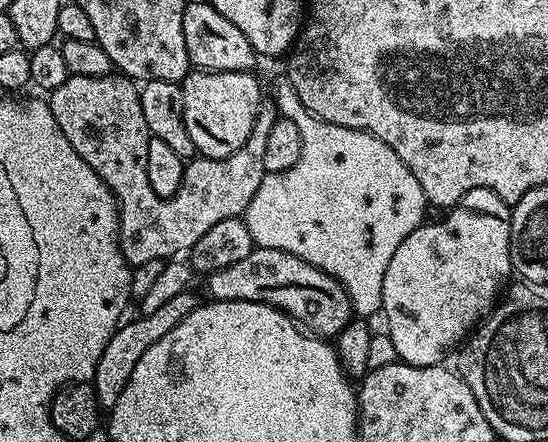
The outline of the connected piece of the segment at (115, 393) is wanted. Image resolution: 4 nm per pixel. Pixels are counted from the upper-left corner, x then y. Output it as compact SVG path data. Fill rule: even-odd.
M185 290L177 297L169 297L169 301L165 301L165 305L161 305L161 309L157 309L154 313L140 314L139 319L128 318L126 322L116 327L113 337L109 337L109 345L105 345L105 353L101 353L101 361L97 361L93 380L100 408L110 409L113 405L117 405L117 397L121 397L121 392L124 391L137 361L141 361L145 349L161 341L161 337L165 337L169 329L173 329L185 317L189 317L189 313L193 313L195 307L200 306L201 299L191 294L190 290Z

